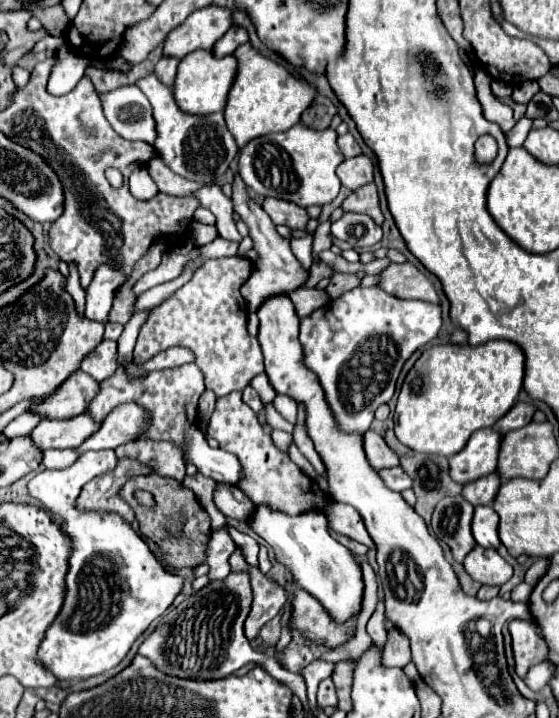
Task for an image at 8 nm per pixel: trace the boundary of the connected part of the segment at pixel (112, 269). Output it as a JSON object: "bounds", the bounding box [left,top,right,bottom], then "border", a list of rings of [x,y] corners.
{"bounds":[84,263,126,323],"border":[[[102,263],[96,269],[94,279],[86,289],[84,315],[106,323],[108,311],[112,307],[112,295],[124,281],[126,281],[126,275],[122,269],[118,269],[116,265],[110,265],[110,263]]]}

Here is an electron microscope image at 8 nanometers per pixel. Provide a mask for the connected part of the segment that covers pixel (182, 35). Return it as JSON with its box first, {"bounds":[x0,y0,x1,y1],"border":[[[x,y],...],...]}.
{"bounds":[162,5,230,59],"border":[[[214,5],[198,9],[166,35],[162,55],[184,59],[196,49],[210,49],[230,29],[230,23],[228,9]]]}

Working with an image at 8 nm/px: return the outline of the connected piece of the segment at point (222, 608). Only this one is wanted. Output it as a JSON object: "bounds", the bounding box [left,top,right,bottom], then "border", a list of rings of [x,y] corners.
{"bounds":[138,573,270,681],"border":[[[230,573],[224,581],[208,583],[200,593],[196,593],[196,629],[200,631],[196,637],[196,645],[200,649],[178,649],[168,645],[168,633],[172,619],[176,619],[176,613],[168,613],[164,621],[144,639],[138,653],[148,657],[162,673],[174,675],[180,679],[192,679],[192,681],[210,681],[210,679],[222,679],[238,671],[248,661],[256,661],[262,667],[268,667],[270,657],[264,653],[258,653],[250,647],[246,635],[244,635],[244,619],[250,613],[252,603],[252,589],[246,573]]]}

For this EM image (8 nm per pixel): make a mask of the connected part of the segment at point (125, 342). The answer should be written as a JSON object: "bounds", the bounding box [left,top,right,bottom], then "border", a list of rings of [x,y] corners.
{"bounds":[118,311,148,365],"border":[[[144,311],[144,313],[136,313],[136,315],[124,325],[124,331],[122,331],[120,339],[118,339],[118,363],[120,363],[120,365],[132,361],[134,343],[136,343],[140,325],[146,321],[146,317],[148,317],[148,311]]]}

